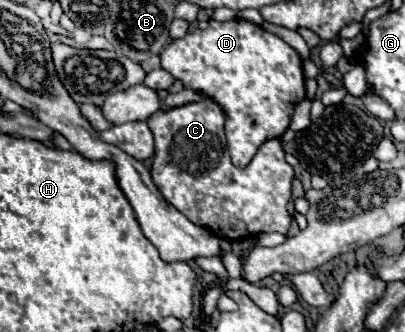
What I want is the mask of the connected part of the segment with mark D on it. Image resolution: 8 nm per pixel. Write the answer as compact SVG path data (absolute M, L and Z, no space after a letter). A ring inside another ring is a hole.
M235 18L229 22L211 20L207 30L193 28L183 38L173 40L161 52L161 68L165 68L175 80L183 82L185 88L201 92L203 96L211 98L219 104L225 112L225 136L231 154L231 162L235 166L247 166L259 146L271 138L281 138L283 132L289 128L289 120L293 108L305 98L305 74L303 74L303 60L287 42L279 36L265 32L261 26L251 24L247 20Z

